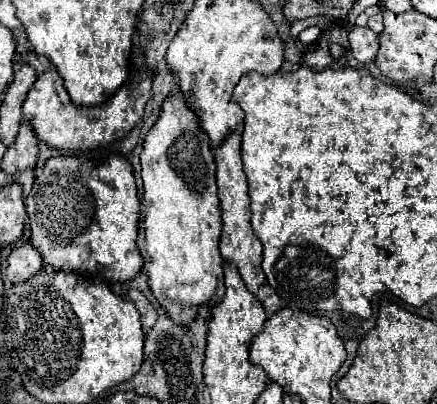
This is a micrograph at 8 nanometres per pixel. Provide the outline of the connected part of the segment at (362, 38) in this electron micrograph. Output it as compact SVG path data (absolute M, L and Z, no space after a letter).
M353 27L349 31L349 47L351 47L351 55L361 63L369 63L379 49L379 41L377 35L369 29L369 27Z

